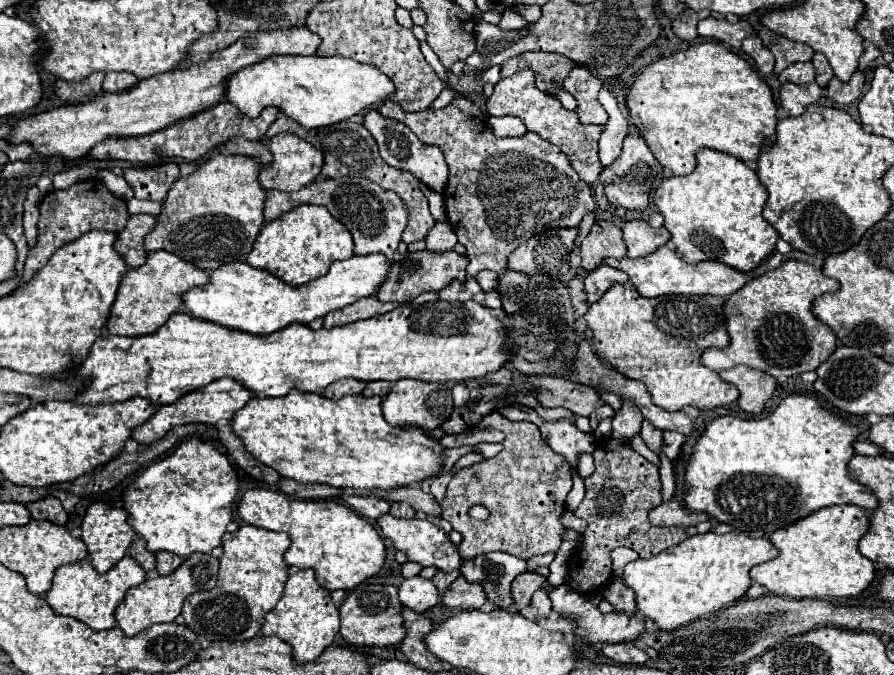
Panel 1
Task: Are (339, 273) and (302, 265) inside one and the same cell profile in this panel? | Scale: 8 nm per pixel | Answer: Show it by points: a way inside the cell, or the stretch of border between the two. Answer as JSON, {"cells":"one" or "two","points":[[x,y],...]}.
{"cells":"two","points":[[278,279],[292,286],[304,285],[309,281],[313,281],[313,279],[326,275],[333,263],[350,259],[354,254]]}

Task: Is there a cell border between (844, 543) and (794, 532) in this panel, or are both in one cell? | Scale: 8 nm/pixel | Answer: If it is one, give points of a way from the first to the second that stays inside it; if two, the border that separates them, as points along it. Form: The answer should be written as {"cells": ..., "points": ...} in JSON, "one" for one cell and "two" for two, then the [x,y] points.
{"cells":"one","points":[[844,544],[838,549]]}

